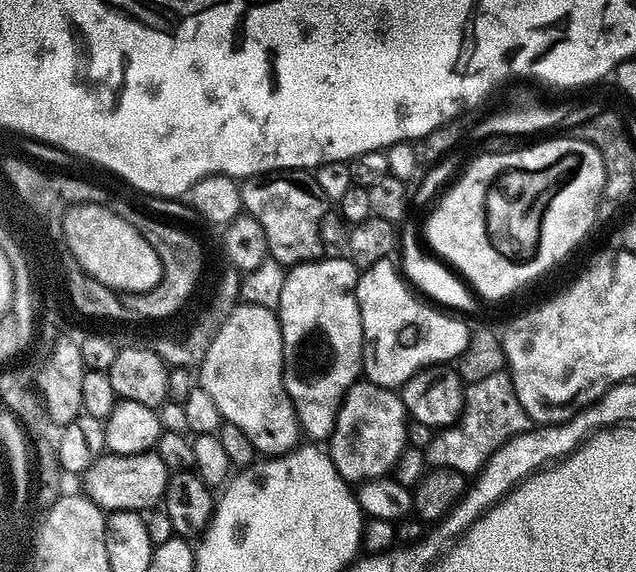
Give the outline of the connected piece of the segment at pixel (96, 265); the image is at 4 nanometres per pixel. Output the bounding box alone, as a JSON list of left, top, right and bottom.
[64,205,162,293]

